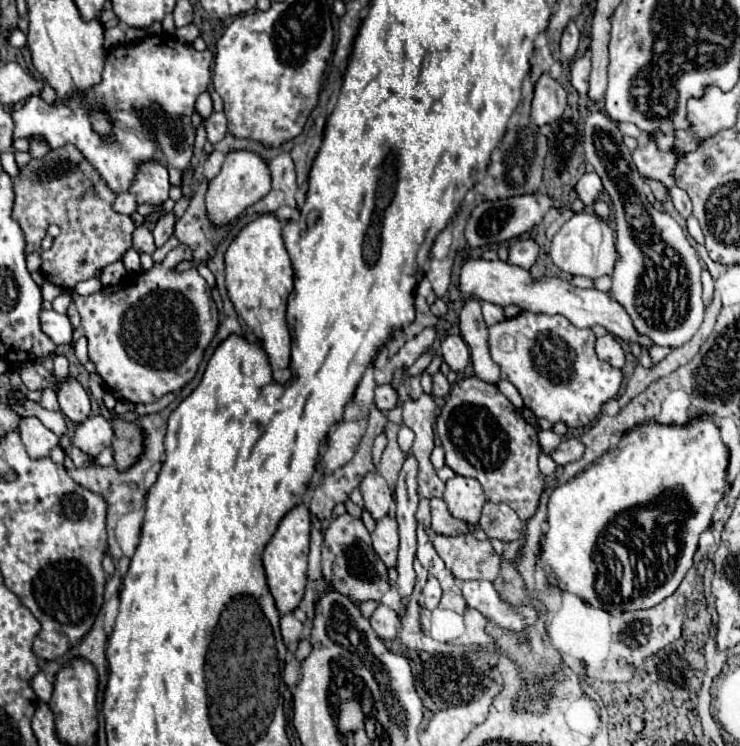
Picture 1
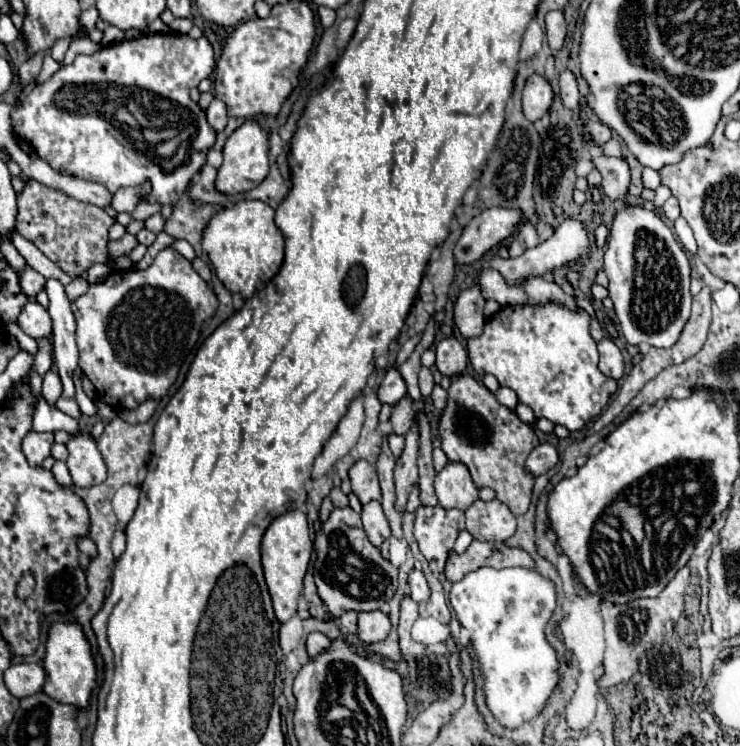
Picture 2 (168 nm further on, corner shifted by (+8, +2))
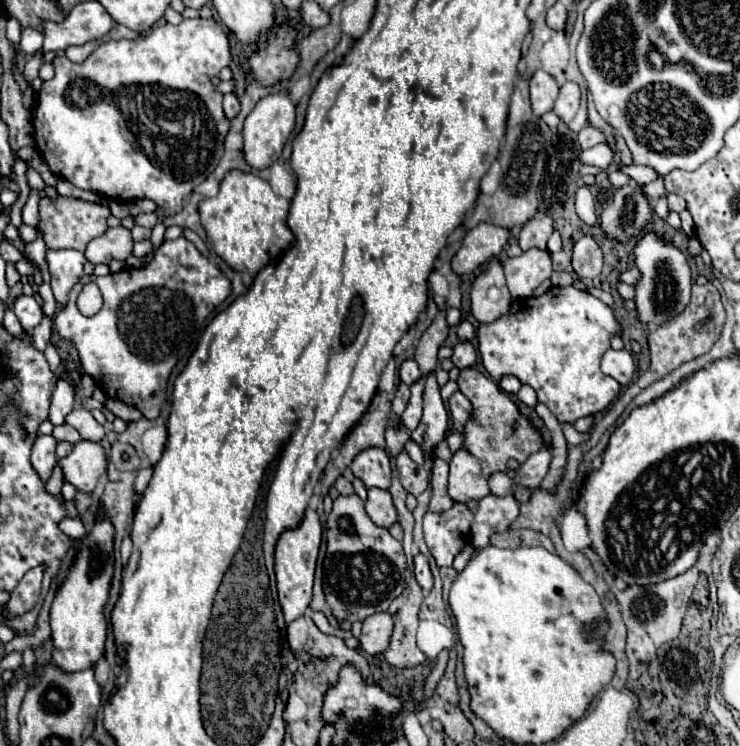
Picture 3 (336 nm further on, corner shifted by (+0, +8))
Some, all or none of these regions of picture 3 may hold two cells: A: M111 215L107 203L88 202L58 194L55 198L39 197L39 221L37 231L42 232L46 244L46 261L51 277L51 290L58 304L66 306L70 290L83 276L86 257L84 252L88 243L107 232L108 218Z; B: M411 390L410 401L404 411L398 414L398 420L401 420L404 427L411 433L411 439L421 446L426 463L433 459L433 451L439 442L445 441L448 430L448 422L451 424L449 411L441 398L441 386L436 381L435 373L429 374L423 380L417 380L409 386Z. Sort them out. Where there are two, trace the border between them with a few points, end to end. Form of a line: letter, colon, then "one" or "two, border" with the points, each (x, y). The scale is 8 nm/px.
A: two, border (47, 249), (73, 248), (83, 253)
B: two, border (422, 380), (422, 412), (417, 425), (410, 432)

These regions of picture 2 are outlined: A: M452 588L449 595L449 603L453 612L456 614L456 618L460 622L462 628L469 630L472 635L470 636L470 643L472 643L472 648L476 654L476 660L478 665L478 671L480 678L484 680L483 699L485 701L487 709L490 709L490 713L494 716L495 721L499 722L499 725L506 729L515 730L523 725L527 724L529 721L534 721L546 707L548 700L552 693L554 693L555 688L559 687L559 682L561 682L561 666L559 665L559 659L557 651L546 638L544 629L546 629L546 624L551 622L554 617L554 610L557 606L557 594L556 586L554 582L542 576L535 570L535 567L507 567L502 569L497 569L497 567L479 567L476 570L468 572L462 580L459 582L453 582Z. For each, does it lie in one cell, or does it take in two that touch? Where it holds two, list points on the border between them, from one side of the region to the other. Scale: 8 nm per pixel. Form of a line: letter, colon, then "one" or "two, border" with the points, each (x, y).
A: one

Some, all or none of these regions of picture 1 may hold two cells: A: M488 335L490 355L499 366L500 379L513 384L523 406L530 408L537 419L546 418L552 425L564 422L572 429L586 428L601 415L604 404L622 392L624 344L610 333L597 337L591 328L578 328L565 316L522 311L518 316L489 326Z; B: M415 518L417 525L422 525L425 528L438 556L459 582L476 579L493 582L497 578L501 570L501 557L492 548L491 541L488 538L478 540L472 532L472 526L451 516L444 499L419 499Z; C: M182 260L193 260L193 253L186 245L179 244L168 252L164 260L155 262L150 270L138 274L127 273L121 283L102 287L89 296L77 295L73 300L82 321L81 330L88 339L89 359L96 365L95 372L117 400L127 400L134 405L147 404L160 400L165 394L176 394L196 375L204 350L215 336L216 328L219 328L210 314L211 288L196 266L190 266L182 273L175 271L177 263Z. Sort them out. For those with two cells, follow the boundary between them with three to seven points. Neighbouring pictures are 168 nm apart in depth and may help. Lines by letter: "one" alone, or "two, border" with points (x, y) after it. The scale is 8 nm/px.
A: two, border (597, 337), (594, 340), (595, 354), (603, 361), (620, 369)
B: two, border (429, 499), (430, 525), (435, 531), (447, 535), (471, 531)
C: one

